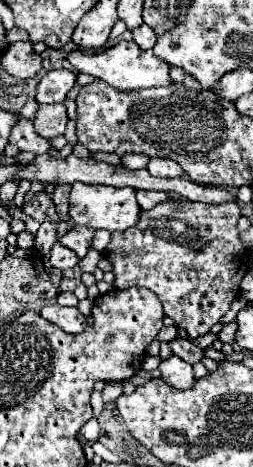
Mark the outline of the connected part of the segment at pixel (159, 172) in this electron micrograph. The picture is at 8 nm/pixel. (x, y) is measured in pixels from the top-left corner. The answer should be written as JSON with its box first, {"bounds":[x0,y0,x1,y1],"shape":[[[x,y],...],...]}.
{"bounds":[146,158,184,178],"shape":[[[150,158],[146,170],[156,178],[176,178],[176,176],[184,174],[184,170],[178,162],[164,160],[164,158]]]}

